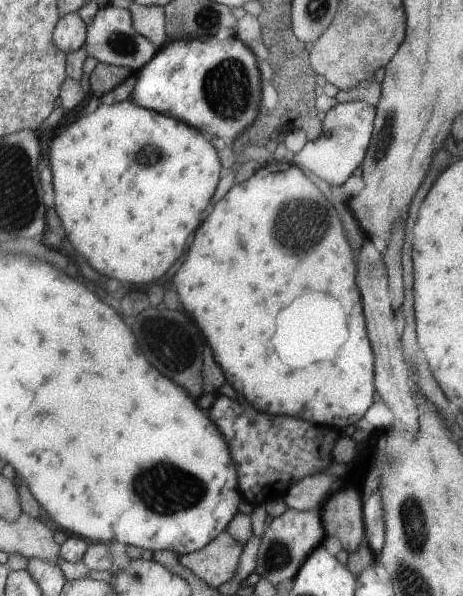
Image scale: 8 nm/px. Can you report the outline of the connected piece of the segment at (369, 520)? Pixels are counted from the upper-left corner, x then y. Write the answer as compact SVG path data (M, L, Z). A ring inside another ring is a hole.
M375 489L368 494L363 507L366 543L374 555L381 551L385 543L385 521L382 520L383 510L380 504L380 491Z

